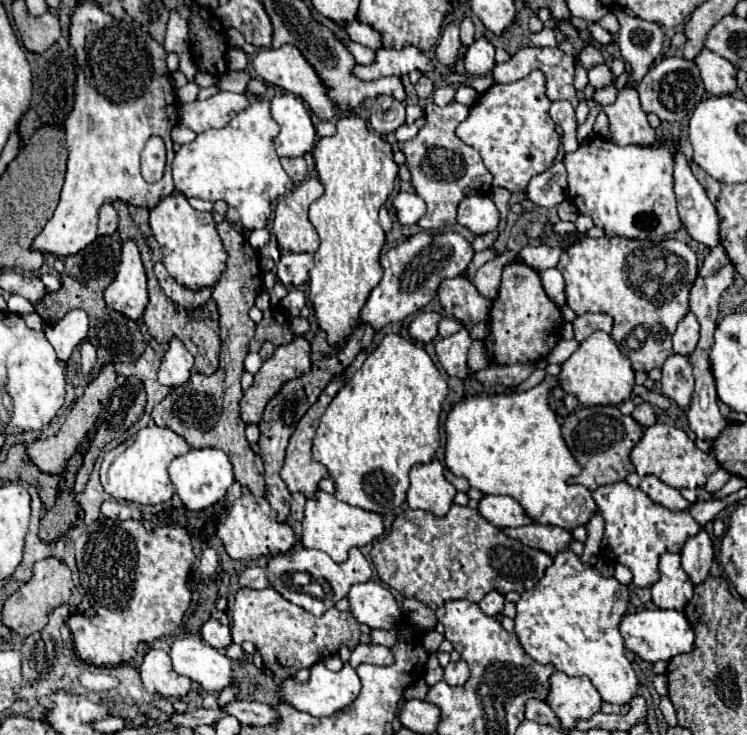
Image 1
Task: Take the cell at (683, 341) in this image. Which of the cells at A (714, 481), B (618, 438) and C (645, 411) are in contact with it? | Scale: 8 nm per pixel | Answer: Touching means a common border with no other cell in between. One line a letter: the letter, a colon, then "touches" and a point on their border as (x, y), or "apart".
A: apart
B: apart
C: apart

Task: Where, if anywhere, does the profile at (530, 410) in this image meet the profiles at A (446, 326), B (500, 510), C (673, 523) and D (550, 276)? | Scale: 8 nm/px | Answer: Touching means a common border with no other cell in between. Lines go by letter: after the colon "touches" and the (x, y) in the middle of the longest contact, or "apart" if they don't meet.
A: apart
B: touches (516, 501)
C: touches (594, 501)
D: apart

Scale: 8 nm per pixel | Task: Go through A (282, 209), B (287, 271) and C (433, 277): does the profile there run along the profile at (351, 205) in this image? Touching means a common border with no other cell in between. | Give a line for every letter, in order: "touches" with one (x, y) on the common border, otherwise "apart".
A: touches (310, 206)
B: touches (310, 270)
C: touches (372, 290)

